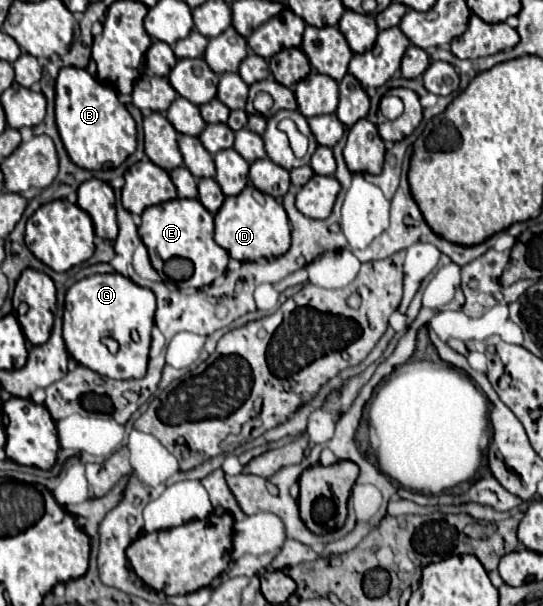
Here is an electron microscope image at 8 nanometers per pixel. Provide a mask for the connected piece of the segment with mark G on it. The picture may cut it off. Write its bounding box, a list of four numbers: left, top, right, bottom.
[63,274,155,378]

